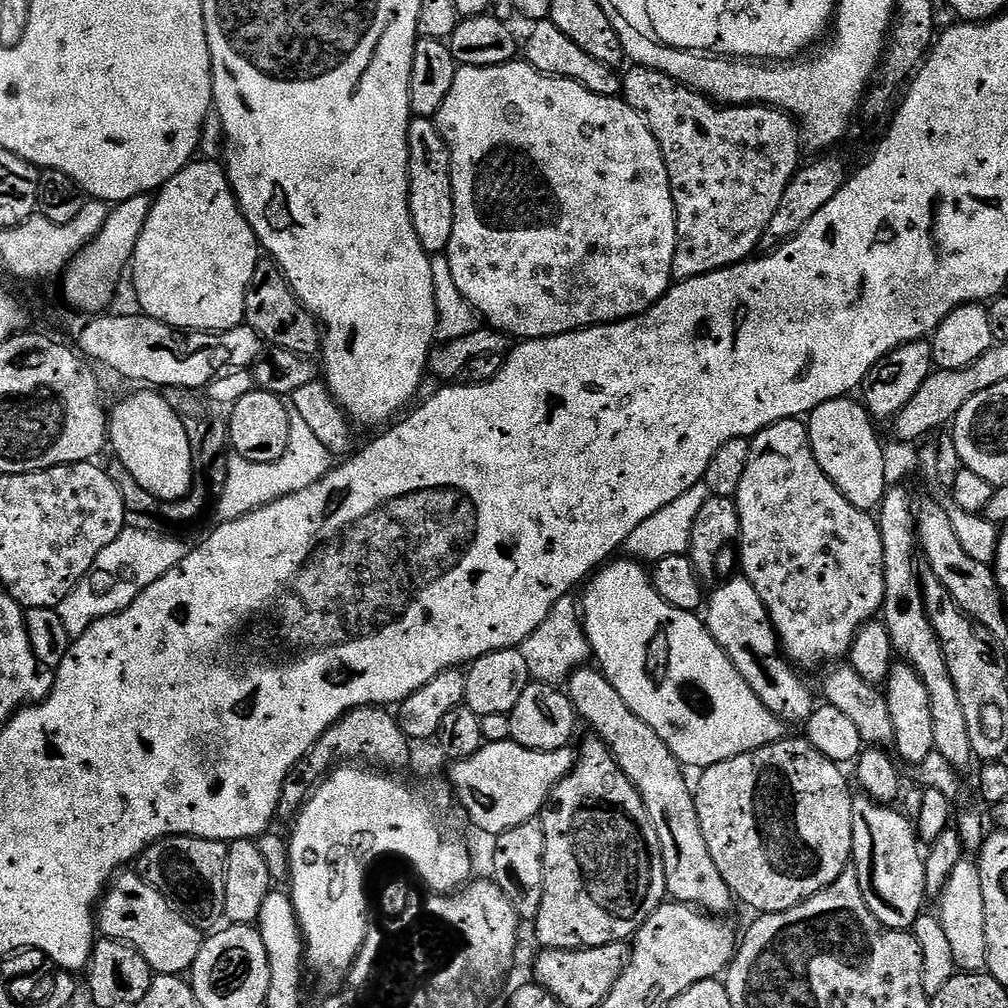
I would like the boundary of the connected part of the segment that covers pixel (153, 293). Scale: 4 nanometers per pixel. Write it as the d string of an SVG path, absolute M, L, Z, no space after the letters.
M203 158L187 164L182 171L174 174L170 182L166 182L155 193L152 209L146 218L146 226L142 226L142 234L136 243L136 249L130 261L130 276L132 272L132 288L136 291L136 300L140 303L139 311L143 315L154 318L158 322L168 324L172 328L187 330L189 332L229 332L241 327L245 323L244 311L246 310L246 290L250 286L250 278L254 278L254 266L262 259L262 249L256 239L250 222L240 209L240 203L236 195L232 193L232 187L228 181L228 174L225 165L220 162L213 162Z

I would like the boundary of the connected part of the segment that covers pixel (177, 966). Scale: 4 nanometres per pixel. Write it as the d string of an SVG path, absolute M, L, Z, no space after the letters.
M132 870L121 871L105 891L98 905L98 932L101 937L120 940L123 944L128 944L134 950L138 950L138 954L146 958L153 973L162 976L178 976L187 973L198 958L198 950L202 943L201 929L195 928L186 917L178 914L170 901L162 898L158 890L150 887L146 880L140 879L139 875Z

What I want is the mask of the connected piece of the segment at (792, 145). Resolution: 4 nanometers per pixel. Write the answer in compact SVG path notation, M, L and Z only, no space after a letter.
M653 68L629 69L622 76L622 99L650 126L662 150L672 187L676 211L673 281L698 278L749 259L757 251L760 239L765 239L770 218L774 218L786 186L801 167L802 144L796 121L779 108L763 104L721 106L703 92L695 92Z

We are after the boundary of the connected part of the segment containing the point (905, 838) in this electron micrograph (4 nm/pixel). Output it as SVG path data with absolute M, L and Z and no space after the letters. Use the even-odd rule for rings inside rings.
M866 794L853 795L852 813L854 826L850 864L858 874L858 886L862 886L866 906L870 906L874 918L887 928L911 929L911 924L919 918L926 903L924 856L913 821L903 811L880 804Z

